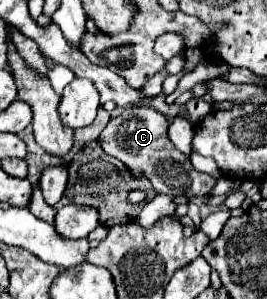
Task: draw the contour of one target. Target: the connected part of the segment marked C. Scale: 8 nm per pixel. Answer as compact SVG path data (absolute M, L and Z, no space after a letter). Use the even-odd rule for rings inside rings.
M129 108L123 114L111 118L111 122L101 130L97 142L101 144L103 152L121 160L131 174L137 178L147 178L159 194L187 198L207 196L217 182L213 176L197 172L189 158L173 146L167 136L165 116L153 108Z

